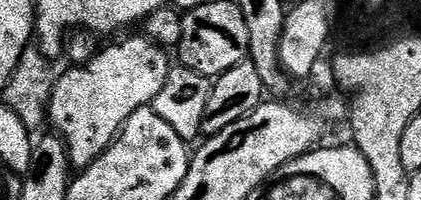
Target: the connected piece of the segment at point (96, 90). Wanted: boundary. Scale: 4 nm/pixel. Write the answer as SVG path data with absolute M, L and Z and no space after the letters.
M146 35L119 41L108 49L100 48L87 64L76 64L60 76L53 87L47 108L49 125L67 146L70 168L89 168L105 152L122 127L138 109L146 109L165 87L168 55Z

